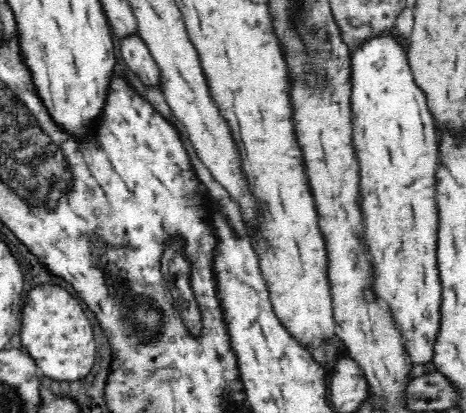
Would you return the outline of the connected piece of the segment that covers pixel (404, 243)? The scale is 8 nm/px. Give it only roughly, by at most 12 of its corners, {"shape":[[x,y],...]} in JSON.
{"shape":[[395,29],[350,54],[375,291],[440,331],[437,125]]}

